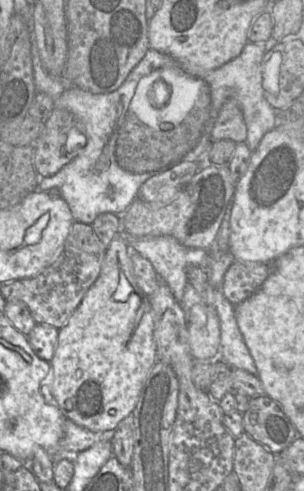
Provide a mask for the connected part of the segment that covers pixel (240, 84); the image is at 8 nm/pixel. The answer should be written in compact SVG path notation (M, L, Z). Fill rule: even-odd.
M247 42L244 46L241 53L230 60L226 64L214 70L203 70L201 68L182 68L181 65L174 60L168 54L159 52L155 49L149 48L141 59L141 61L131 70L128 74L124 82L120 85L118 89L110 93L104 94L93 94L82 89L79 89L75 86L67 87L62 94L54 99L54 108L58 109L66 109L70 111L78 120L81 127L84 129L87 142L83 150L68 164L66 164L61 170L59 170L56 174L48 177L43 177L40 179L38 183L38 190L47 191L50 189L58 189L60 196L67 202L71 214L73 216L74 222L82 222L84 224L92 224L96 217L103 213L114 213L122 215L126 212L129 206L132 204L134 199L138 197L138 192L141 185L149 178L159 173L162 173L182 162L186 161L197 161L201 159L202 156L208 156L208 149L211 146L211 132L216 122L216 119L219 115L219 112L223 106L223 104L228 99L235 99L238 102L238 105L243 113L244 121L247 126L247 139L246 143L248 148L253 153L259 143L261 142L263 136L276 127L276 112L275 109L269 104L269 102L265 98L265 92L262 86L262 61L264 55L266 53L266 45L265 43L250 43ZM157 80L163 80L167 84L169 84L171 88L171 97L168 103L162 108L156 108L152 105L149 99L149 90L153 83Z

